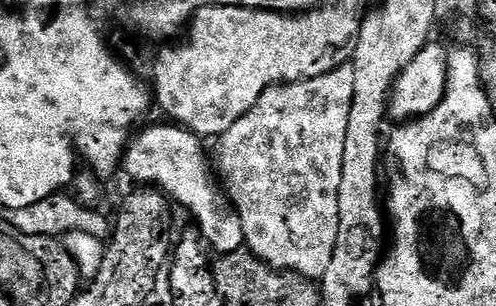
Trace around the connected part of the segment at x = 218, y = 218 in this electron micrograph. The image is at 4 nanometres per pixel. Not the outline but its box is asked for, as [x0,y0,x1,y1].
[122,123,245,254]

